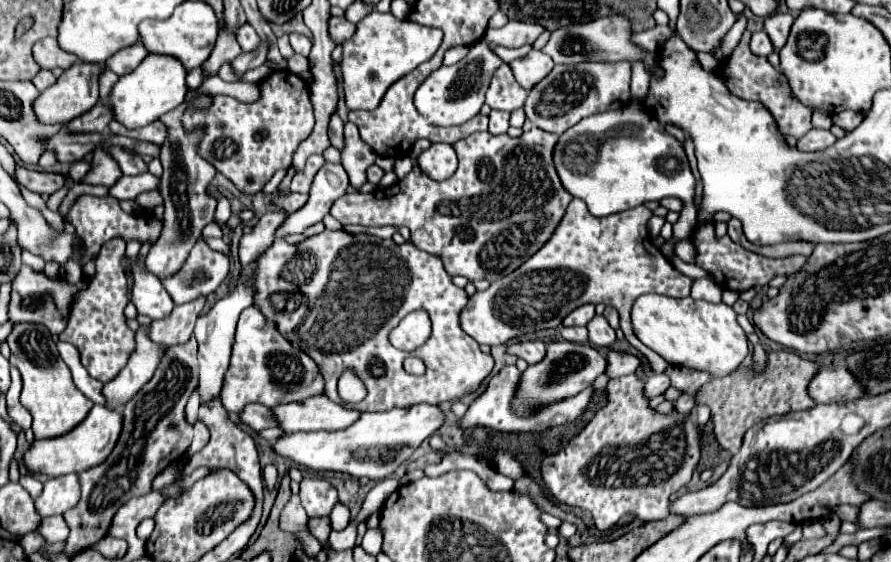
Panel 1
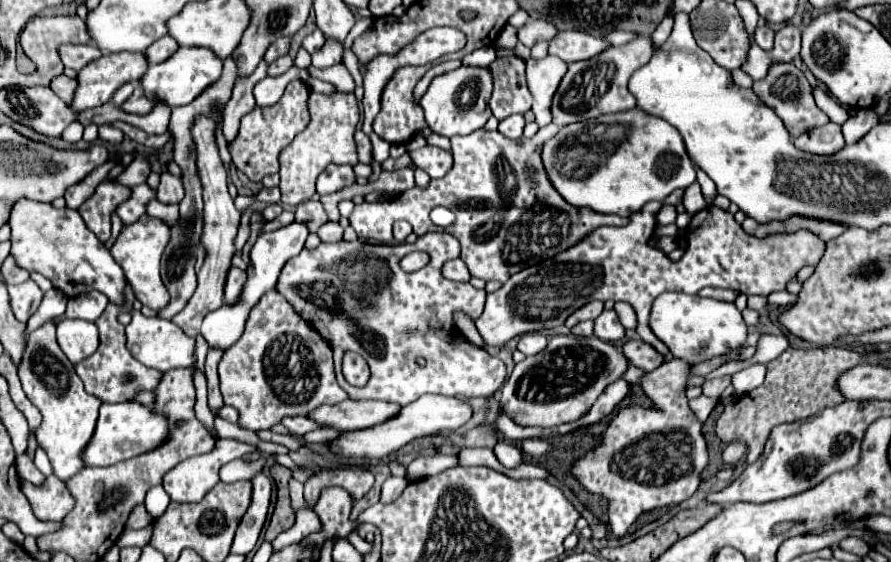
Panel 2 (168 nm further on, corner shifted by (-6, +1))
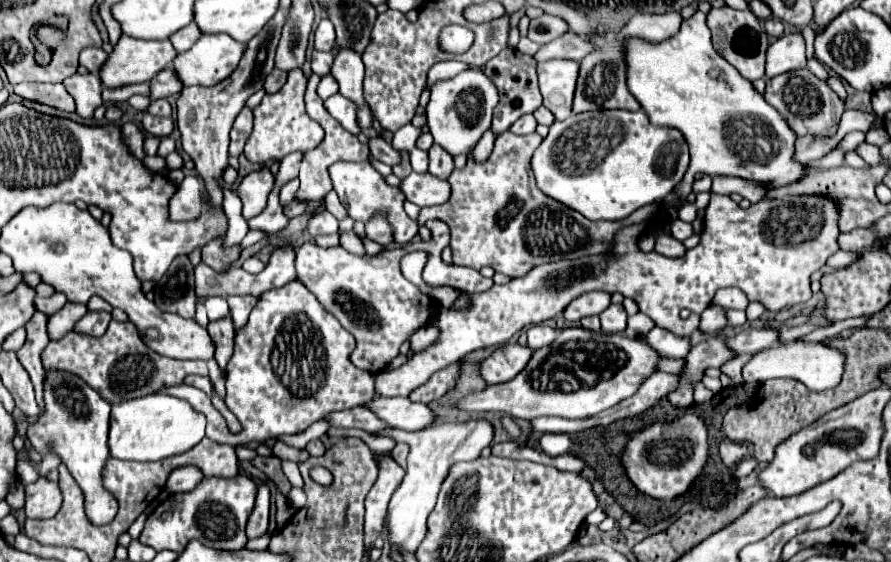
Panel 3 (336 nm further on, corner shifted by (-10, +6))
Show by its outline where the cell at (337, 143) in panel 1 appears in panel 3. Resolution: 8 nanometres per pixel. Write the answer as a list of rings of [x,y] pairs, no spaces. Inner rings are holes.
[[[380,136],[370,138],[368,146],[370,146],[370,154],[372,154],[374,160],[380,160],[380,162],[384,162],[384,164],[388,164],[388,166],[394,166],[394,164],[400,162],[400,152],[396,152],[396,150],[394,150],[390,144],[386,144]]]

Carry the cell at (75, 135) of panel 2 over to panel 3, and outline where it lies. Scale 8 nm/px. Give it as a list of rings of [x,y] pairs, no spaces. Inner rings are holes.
[[[74,74],[64,80],[64,86],[76,102],[76,114],[82,120],[92,120],[94,110],[102,104],[102,82],[98,74]]]

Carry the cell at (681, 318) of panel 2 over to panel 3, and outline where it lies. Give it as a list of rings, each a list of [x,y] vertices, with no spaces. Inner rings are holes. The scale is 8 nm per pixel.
[[[710,304],[702,314],[700,314],[700,326],[698,330],[706,336],[714,336],[720,334],[724,328],[728,326],[728,318],[726,318],[726,310],[718,304]]]

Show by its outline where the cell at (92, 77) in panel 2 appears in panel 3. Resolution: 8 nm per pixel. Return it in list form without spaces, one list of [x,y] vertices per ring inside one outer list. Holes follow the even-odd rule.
[[[120,36],[118,44],[114,46],[112,54],[106,58],[106,62],[100,68],[100,80],[104,88],[122,88],[128,84],[142,84],[154,78],[162,68],[166,68],[172,58],[176,56],[170,40],[134,40],[130,36]]]

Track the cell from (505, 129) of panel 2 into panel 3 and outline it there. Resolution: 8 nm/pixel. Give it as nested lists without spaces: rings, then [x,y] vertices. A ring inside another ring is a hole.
[[[524,114],[510,126],[510,130],[514,134],[530,134],[536,130],[536,118],[532,114]]]

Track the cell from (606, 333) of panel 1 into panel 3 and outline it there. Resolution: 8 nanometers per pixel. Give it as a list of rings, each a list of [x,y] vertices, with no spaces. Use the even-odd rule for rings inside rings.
[[[610,304],[602,314],[602,332],[614,334],[614,332],[624,332],[626,330],[626,310],[622,304]]]

